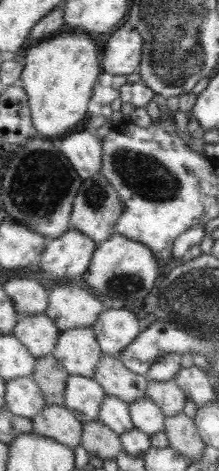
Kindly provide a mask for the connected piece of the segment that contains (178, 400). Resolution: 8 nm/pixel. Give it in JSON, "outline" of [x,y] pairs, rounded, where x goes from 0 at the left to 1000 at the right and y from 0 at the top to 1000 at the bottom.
{"outline":[[[676,805],[658,837],[753,885],[826,879],[854,849],[790,805],[758,809]]]}

